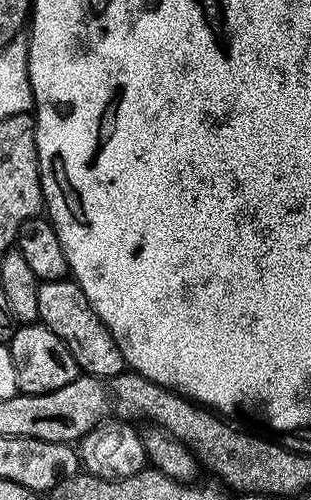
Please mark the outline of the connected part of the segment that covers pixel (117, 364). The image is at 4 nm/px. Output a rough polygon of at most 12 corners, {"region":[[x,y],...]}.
{"region":[[78,282],[40,283],[39,322],[81,374],[126,373],[125,357]]}

